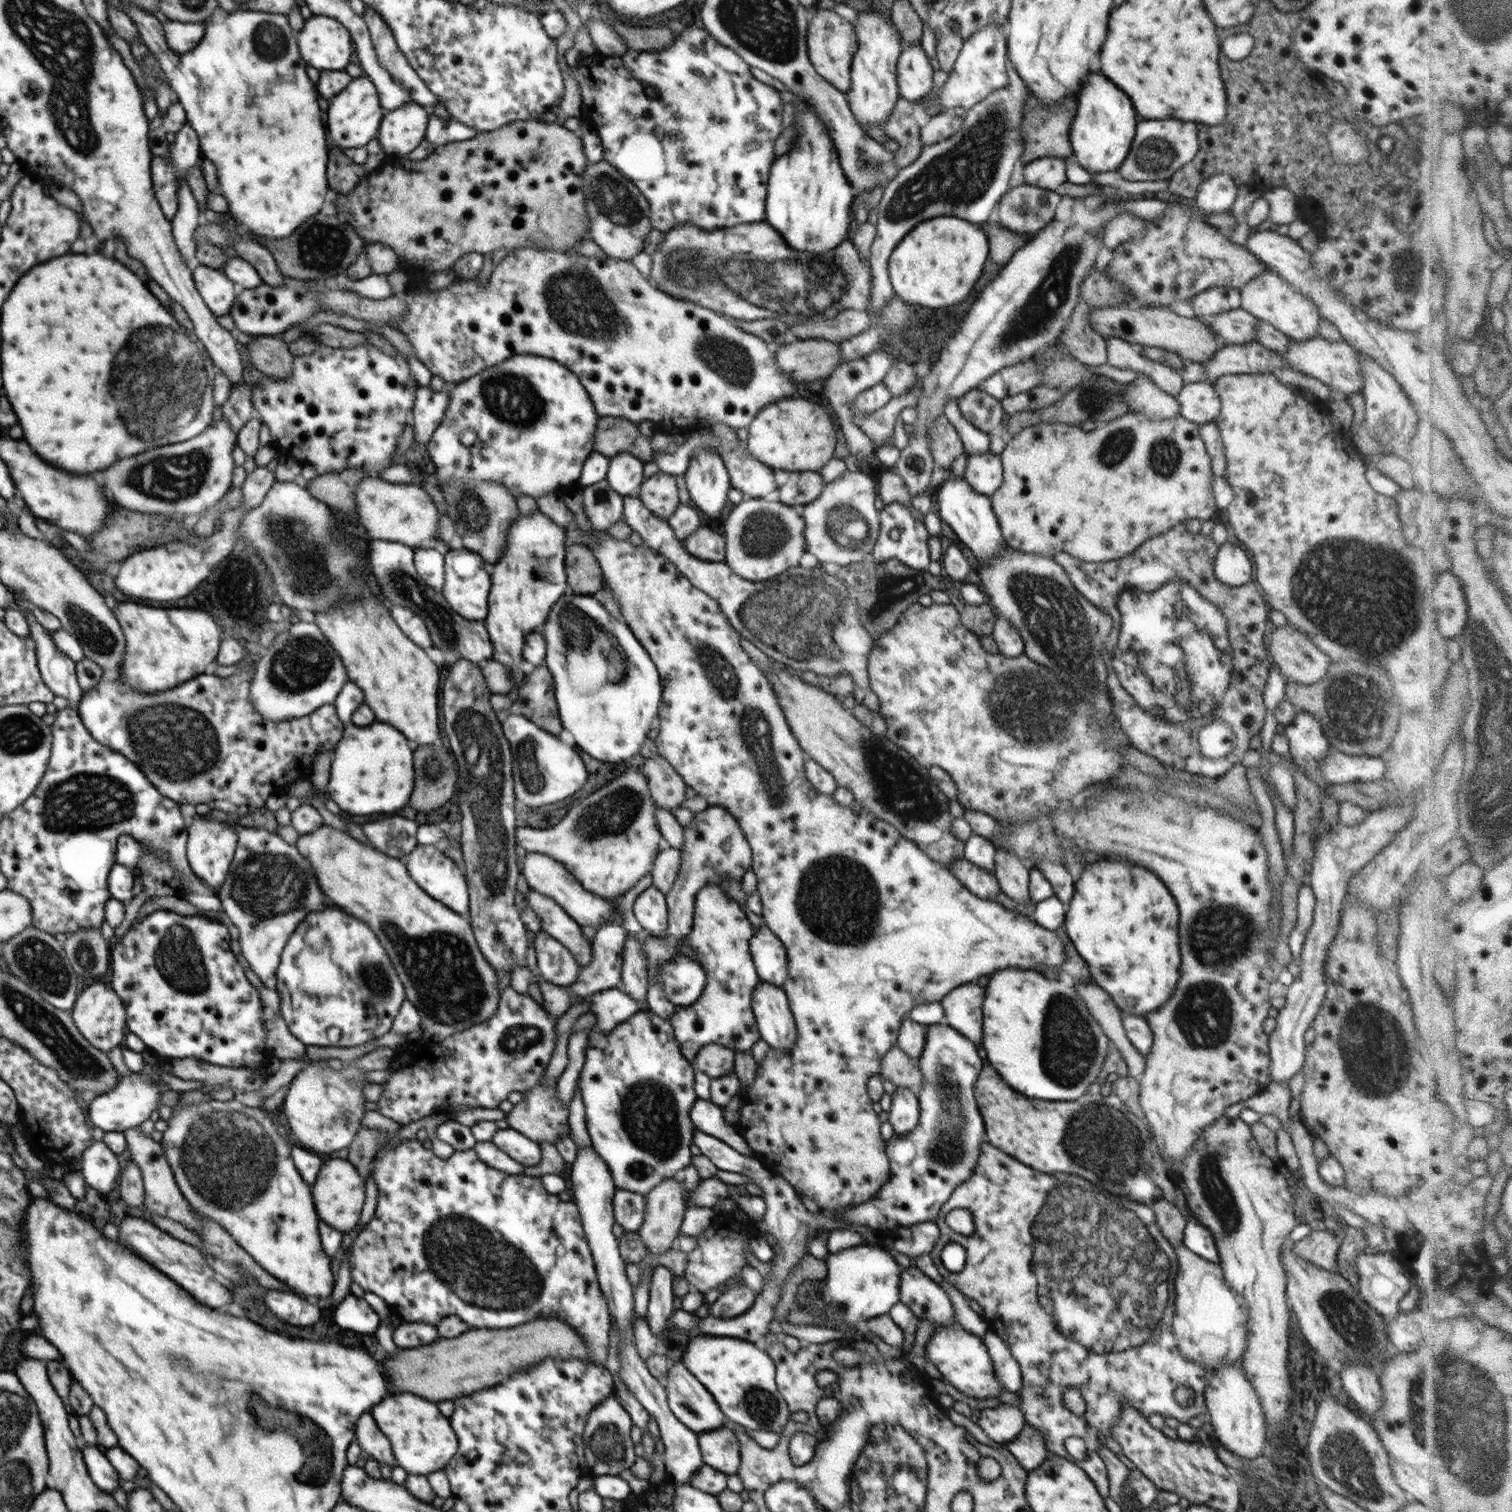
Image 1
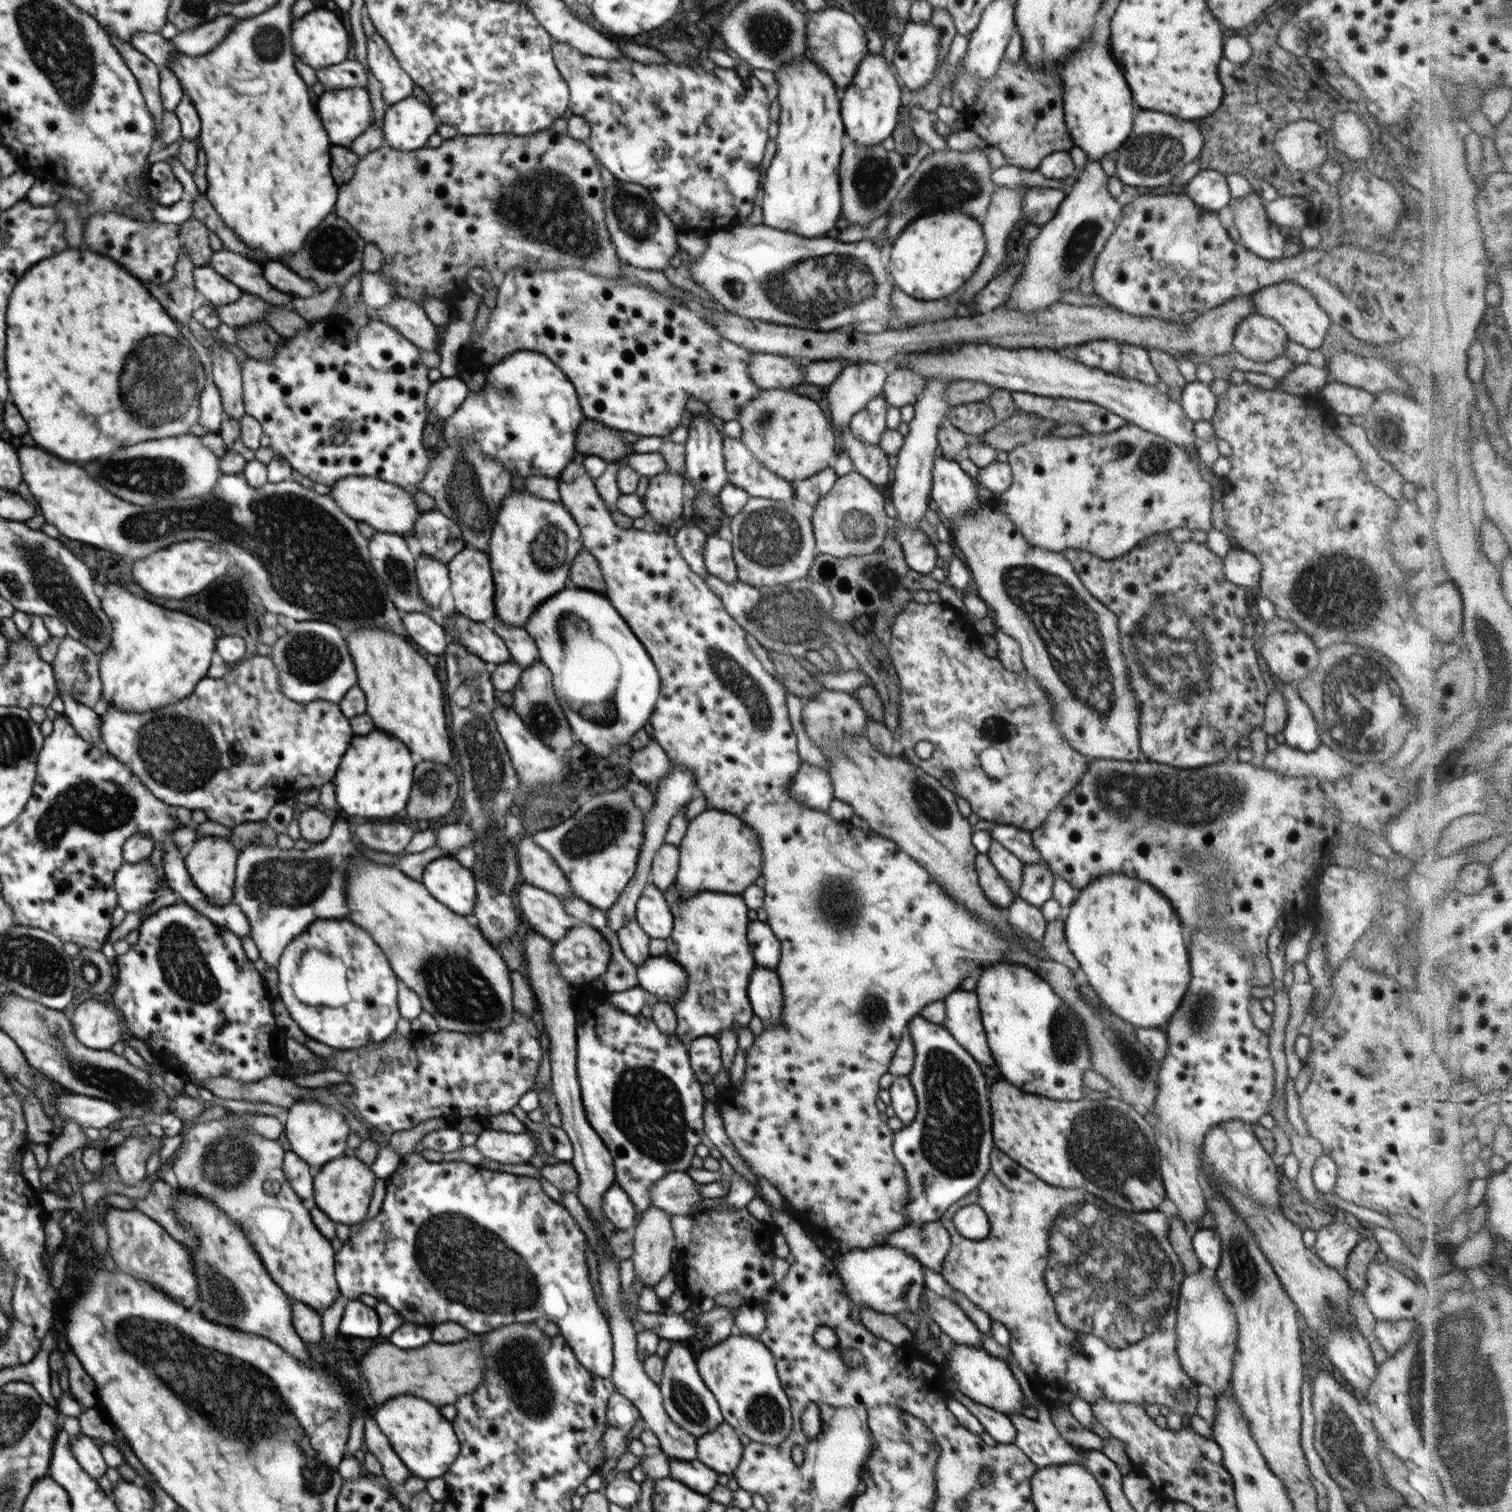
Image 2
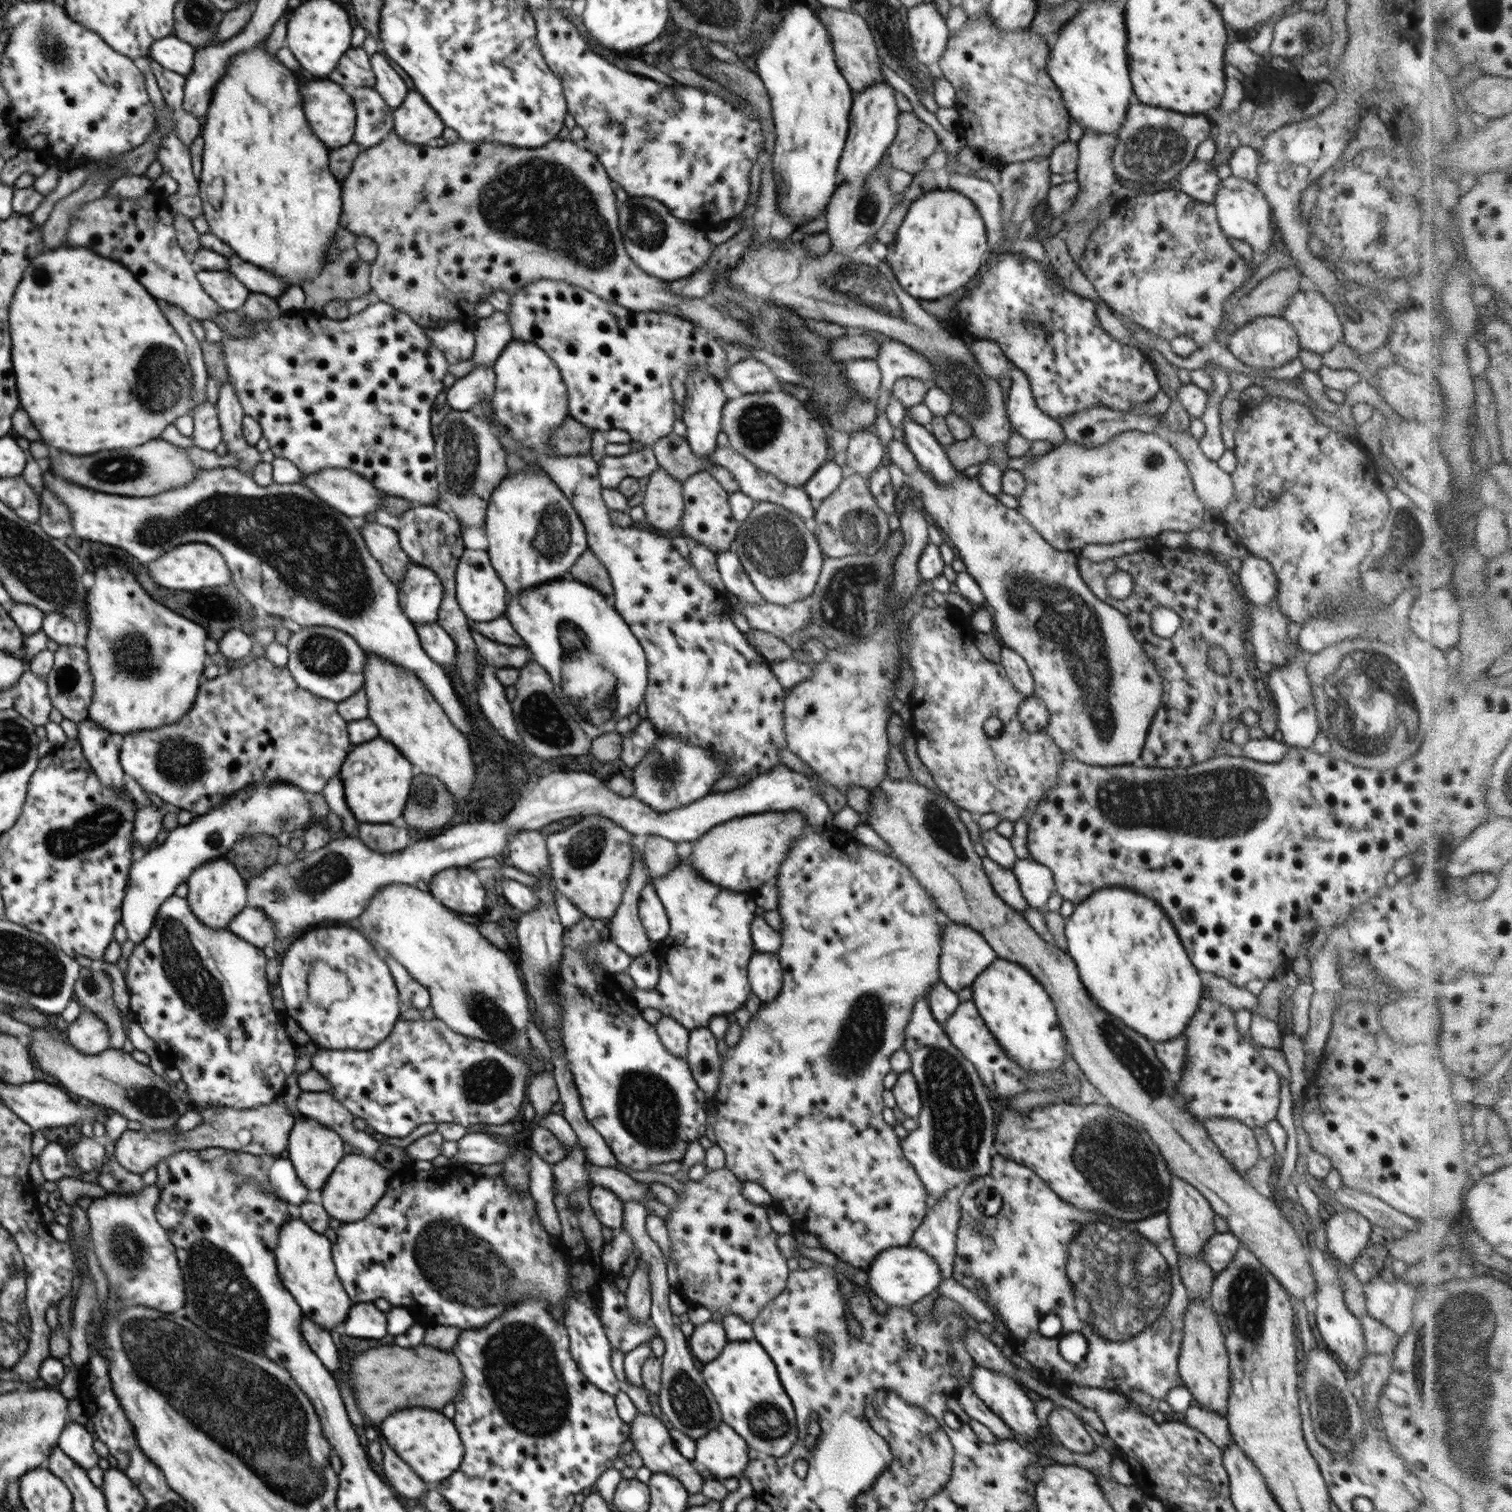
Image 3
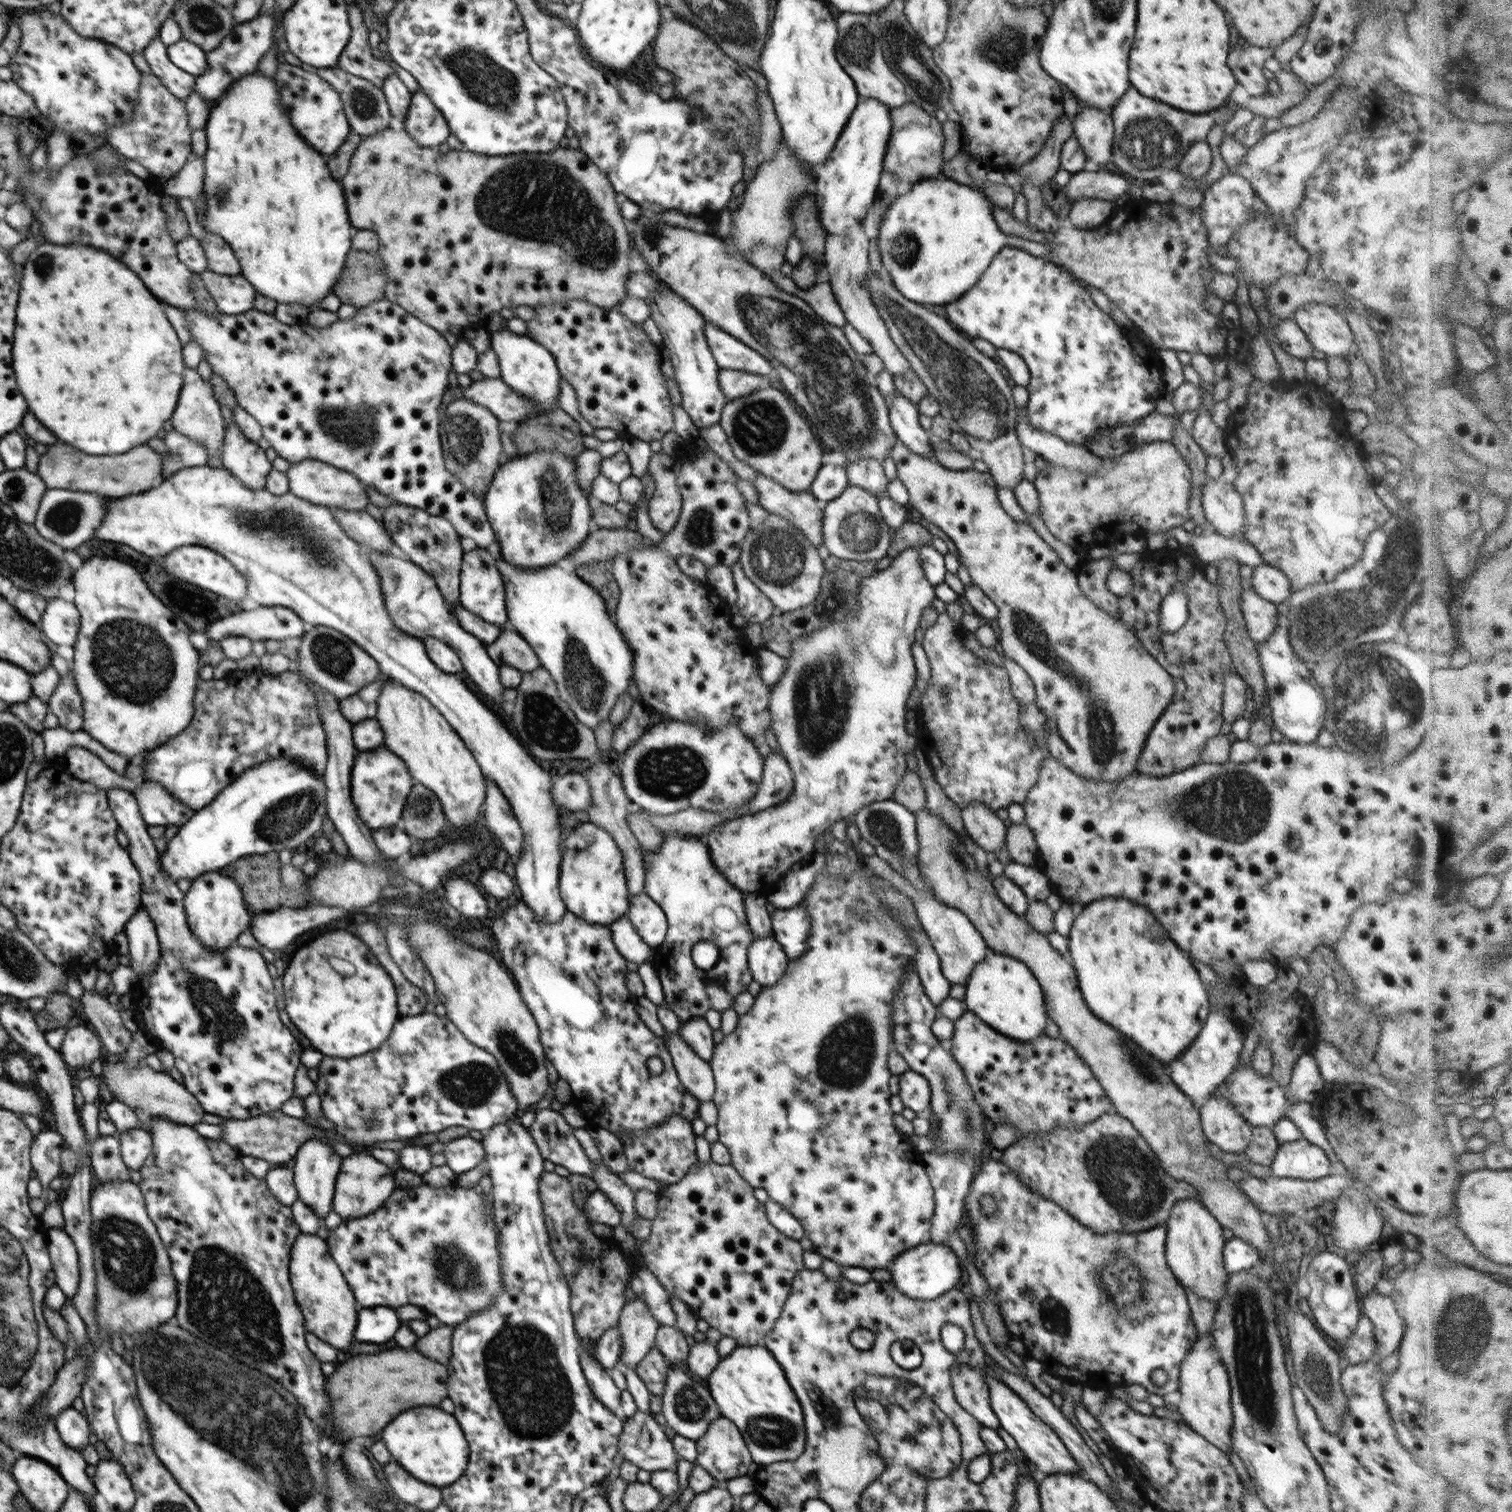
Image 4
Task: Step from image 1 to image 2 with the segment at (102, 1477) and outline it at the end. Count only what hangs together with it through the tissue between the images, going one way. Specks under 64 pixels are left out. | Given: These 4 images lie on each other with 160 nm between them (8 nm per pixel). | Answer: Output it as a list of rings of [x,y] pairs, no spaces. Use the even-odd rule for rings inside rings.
[[[80,1432],[77,1435],[70,1436],[71,1454],[78,1459],[80,1466],[93,1479],[105,1474],[108,1468],[104,1457],[100,1451],[100,1443],[95,1439]]]

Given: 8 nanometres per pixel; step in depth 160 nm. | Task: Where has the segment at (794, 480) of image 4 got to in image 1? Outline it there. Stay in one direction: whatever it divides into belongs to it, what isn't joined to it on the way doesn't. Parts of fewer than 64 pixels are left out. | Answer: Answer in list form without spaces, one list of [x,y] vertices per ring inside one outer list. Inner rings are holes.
[[[801,396],[767,404],[747,426],[747,450],[762,464],[778,470],[820,471],[834,456],[836,429],[818,403]]]

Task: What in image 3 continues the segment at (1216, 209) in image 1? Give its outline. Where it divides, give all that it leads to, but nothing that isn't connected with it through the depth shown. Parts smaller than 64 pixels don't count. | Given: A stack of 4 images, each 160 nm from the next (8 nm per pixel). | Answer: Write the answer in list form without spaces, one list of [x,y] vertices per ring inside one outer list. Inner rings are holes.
[[[1194,158],[1179,174],[1180,190],[1196,201],[1214,204],[1221,178],[1211,163]]]

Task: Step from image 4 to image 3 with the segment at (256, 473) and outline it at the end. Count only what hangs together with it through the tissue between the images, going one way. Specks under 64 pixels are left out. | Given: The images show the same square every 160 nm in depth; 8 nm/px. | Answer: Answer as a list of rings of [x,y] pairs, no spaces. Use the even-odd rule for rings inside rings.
[[[229,380],[221,385],[217,402],[221,439],[227,446],[227,452],[233,454],[241,464],[249,466],[252,472],[262,460],[261,452],[244,438],[242,419],[246,414],[234,387]]]

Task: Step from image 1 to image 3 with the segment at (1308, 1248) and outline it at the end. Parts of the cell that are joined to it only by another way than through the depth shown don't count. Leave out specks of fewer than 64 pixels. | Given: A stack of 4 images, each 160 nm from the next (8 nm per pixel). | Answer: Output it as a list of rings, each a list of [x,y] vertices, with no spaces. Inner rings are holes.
[[[1354,1210],[1330,1212],[1326,1224],[1329,1252],[1346,1265],[1350,1266],[1371,1243],[1371,1222]]]

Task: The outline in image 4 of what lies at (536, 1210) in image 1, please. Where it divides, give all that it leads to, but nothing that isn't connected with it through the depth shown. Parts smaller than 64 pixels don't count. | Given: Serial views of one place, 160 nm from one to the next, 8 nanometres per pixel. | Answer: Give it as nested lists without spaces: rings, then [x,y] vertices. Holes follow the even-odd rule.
[[[423,1182],[415,1188],[394,1190],[379,1210],[357,1219],[343,1220],[337,1228],[329,1230],[330,1254],[352,1289],[358,1307],[384,1306],[396,1311],[404,1305],[413,1305],[428,1316],[436,1316],[442,1325],[453,1327],[470,1315],[484,1312],[503,1287],[494,1206],[487,1210],[485,1201],[484,1193],[478,1188],[433,1188]],[[486,1211],[491,1211],[490,1217],[484,1215]],[[580,1340],[580,1364],[587,1378],[587,1383],[592,1389],[594,1396],[612,1412],[620,1414],[621,1390],[612,1381],[608,1370],[604,1368],[593,1355],[596,1340]]]

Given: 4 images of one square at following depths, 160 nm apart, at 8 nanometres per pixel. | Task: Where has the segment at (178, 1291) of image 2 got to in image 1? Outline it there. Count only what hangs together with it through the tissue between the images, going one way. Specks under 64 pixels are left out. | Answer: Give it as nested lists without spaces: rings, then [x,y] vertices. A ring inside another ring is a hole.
[[[125,1217],[120,1224],[117,1226],[118,1232],[118,1243],[124,1244],[128,1250],[131,1250],[134,1254],[138,1254],[140,1258],[143,1258],[146,1262],[150,1262],[152,1266],[156,1267],[156,1270],[159,1270],[162,1274],[168,1275],[168,1278],[171,1278],[184,1286],[184,1290],[188,1290],[200,1304],[204,1306],[210,1306],[210,1308],[218,1308],[218,1306],[224,1306],[232,1300],[232,1294],[228,1294],[230,1290],[226,1286],[222,1285],[220,1282],[214,1279],[215,1270],[208,1266],[206,1259],[203,1257],[203,1254],[190,1244],[182,1242],[182,1240],[177,1240],[173,1238],[168,1232],[160,1230],[155,1224],[142,1217]]]

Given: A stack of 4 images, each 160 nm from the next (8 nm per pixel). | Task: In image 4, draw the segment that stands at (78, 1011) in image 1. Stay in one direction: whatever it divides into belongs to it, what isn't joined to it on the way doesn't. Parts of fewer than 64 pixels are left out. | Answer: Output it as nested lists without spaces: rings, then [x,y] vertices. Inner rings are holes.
[[[81,1024],[78,1028],[67,1029],[67,1035],[58,1051],[67,1066],[74,1070],[80,1066],[88,1066],[87,1064],[94,1062],[96,1058],[100,1059],[102,1046],[98,1037],[94,1036],[94,1032]]]

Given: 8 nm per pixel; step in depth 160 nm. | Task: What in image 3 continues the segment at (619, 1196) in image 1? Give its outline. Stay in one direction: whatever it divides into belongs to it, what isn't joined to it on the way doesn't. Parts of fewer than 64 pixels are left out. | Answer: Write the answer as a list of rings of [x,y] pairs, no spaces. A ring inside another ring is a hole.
[[[594,1185],[590,1190],[589,1204],[602,1226],[612,1230],[623,1226],[624,1202],[612,1191]]]

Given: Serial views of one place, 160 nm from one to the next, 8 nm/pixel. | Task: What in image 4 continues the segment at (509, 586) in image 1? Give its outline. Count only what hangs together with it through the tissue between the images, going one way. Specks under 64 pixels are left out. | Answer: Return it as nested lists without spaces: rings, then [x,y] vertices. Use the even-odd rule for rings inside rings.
[[[555,450],[534,451],[504,460],[493,474],[492,482],[483,498],[485,513],[497,538],[493,550],[512,566],[521,569],[539,569],[553,565],[557,560],[569,557],[593,529],[592,500],[588,500],[576,482],[575,459],[576,457],[569,457]]]

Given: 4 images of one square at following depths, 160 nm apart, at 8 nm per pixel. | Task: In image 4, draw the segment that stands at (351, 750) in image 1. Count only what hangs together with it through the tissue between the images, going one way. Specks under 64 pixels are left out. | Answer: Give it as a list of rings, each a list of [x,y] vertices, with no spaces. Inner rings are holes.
[[[382,746],[374,751],[357,752],[351,770],[352,802],[358,817],[371,830],[394,826],[400,820],[404,802],[413,787],[413,780],[406,763]]]

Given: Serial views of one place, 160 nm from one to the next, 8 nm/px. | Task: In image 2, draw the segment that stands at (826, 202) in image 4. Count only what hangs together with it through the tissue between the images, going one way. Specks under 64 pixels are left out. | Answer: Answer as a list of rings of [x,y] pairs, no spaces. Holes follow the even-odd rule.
[[[869,52],[860,63],[854,80],[844,88],[841,98],[841,115],[845,123],[845,134],[852,142],[860,146],[876,146],[882,144],[899,122],[900,85],[896,81],[893,66],[886,63],[882,52],[878,55]]]

